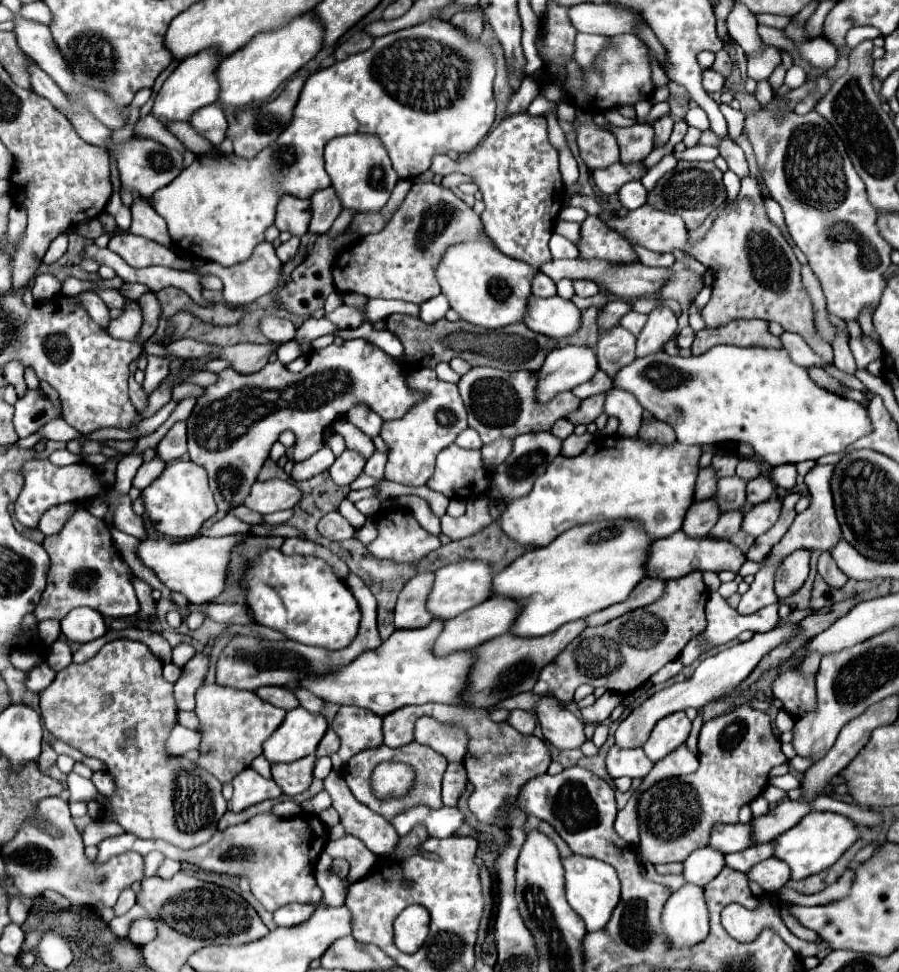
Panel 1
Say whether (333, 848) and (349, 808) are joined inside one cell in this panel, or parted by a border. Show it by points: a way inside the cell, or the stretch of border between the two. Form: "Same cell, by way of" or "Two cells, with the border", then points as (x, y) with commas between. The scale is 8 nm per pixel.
Two cells, with the border (346, 834), (360, 839), (369, 851), (372, 851), (380, 858)

